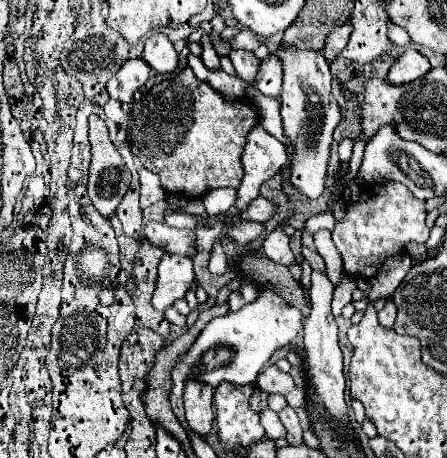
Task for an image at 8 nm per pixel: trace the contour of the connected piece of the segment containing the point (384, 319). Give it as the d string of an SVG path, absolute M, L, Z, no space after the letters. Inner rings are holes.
M389 299L387 303L385 303L385 307L379 311L379 323L383 323L383 327L393 327L393 323L395 323L395 317L397 317L397 309L395 309L395 305L393 305L393 301Z

